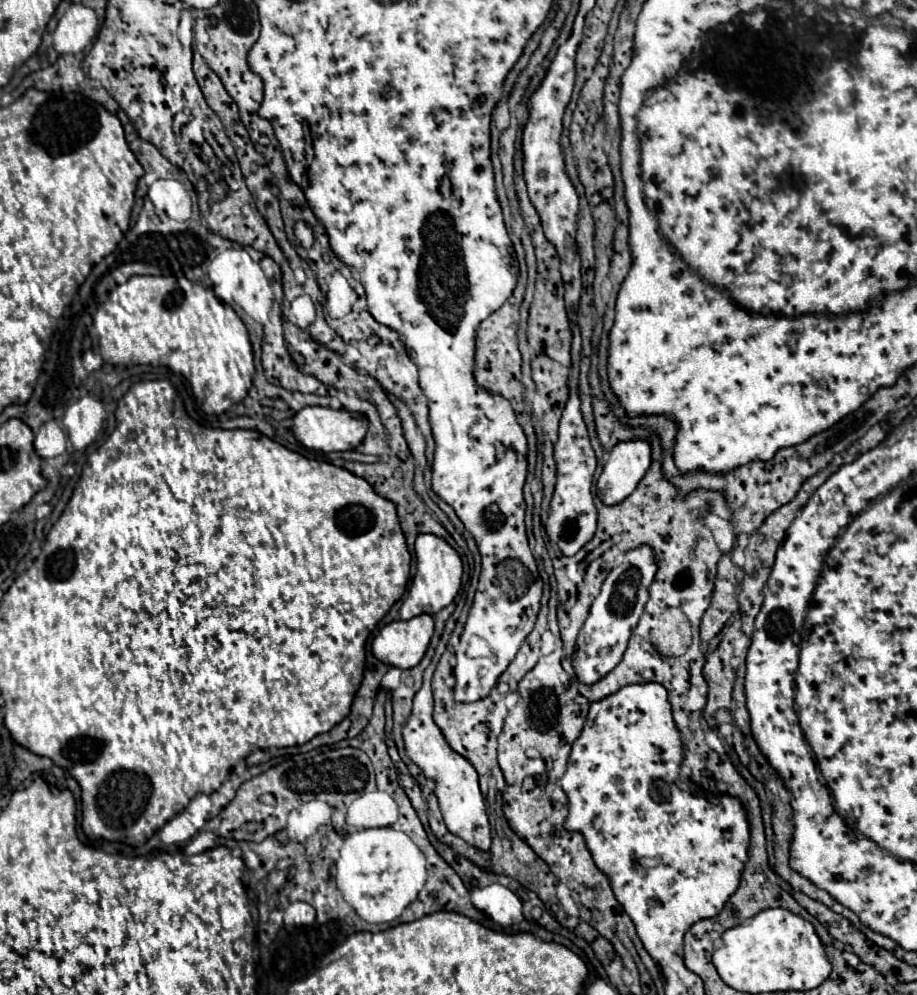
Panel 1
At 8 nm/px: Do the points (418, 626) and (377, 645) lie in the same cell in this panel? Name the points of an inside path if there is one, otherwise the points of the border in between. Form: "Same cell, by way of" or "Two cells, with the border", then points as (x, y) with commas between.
Same cell, by way of (410, 639), (380, 645)

